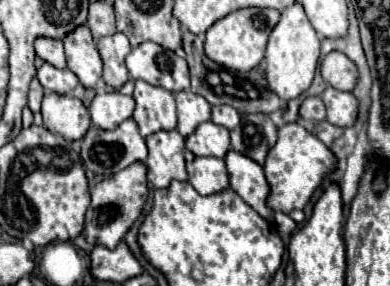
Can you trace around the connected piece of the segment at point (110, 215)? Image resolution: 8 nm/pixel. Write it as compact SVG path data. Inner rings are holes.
M136 162L124 170L120 170L116 176L108 180L94 180L90 184L90 208L86 212L84 220L84 236L86 242L92 246L104 246L108 250L116 248L116 244L124 238L124 234L130 230L130 226L136 222L136 218L142 212L142 206L148 196L148 182L146 182L146 168L142 162Z

